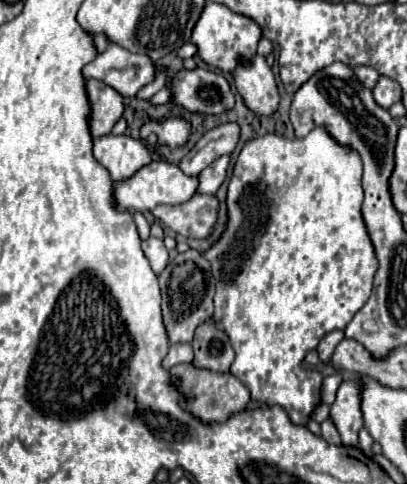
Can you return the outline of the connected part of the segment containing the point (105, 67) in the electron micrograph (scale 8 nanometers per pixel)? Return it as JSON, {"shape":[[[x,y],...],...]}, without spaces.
{"shape":[[[110,43],[104,53],[84,67],[84,77],[104,81],[124,97],[134,97],[144,85],[156,79],[156,67],[148,55],[130,53]]]}

